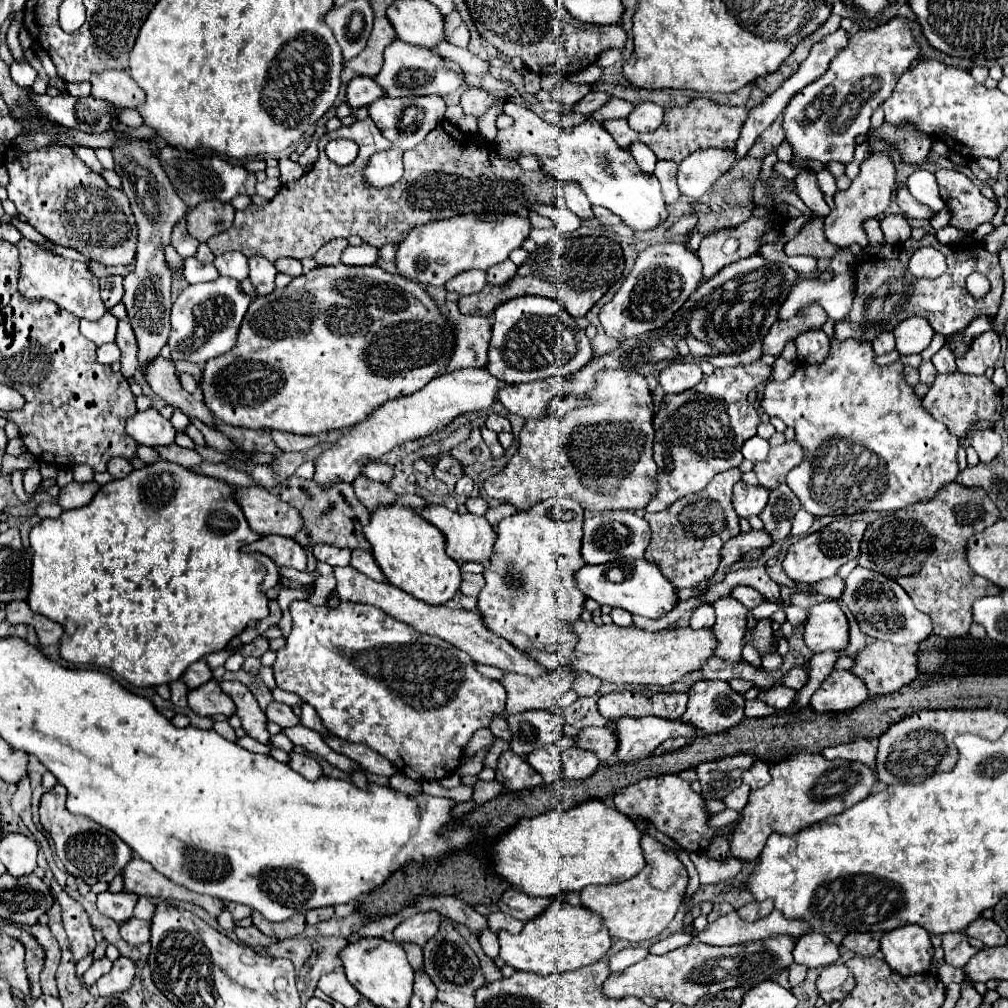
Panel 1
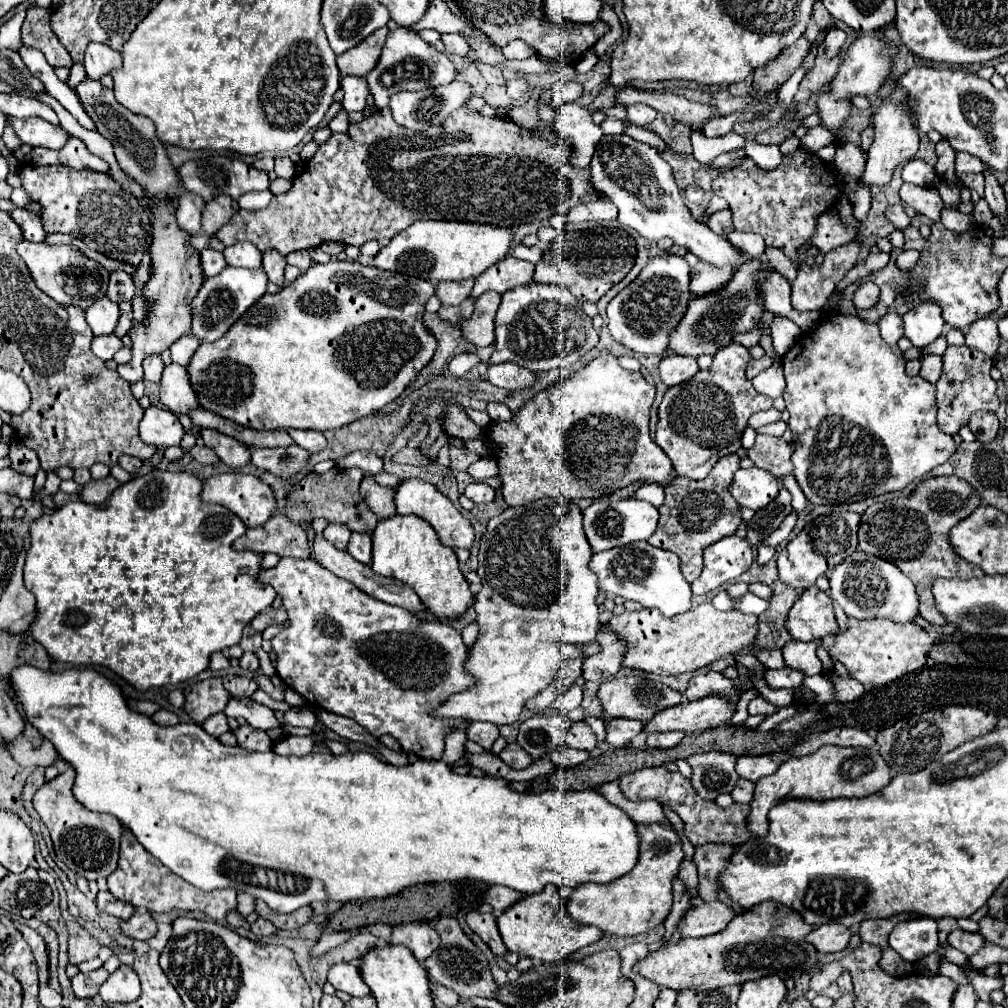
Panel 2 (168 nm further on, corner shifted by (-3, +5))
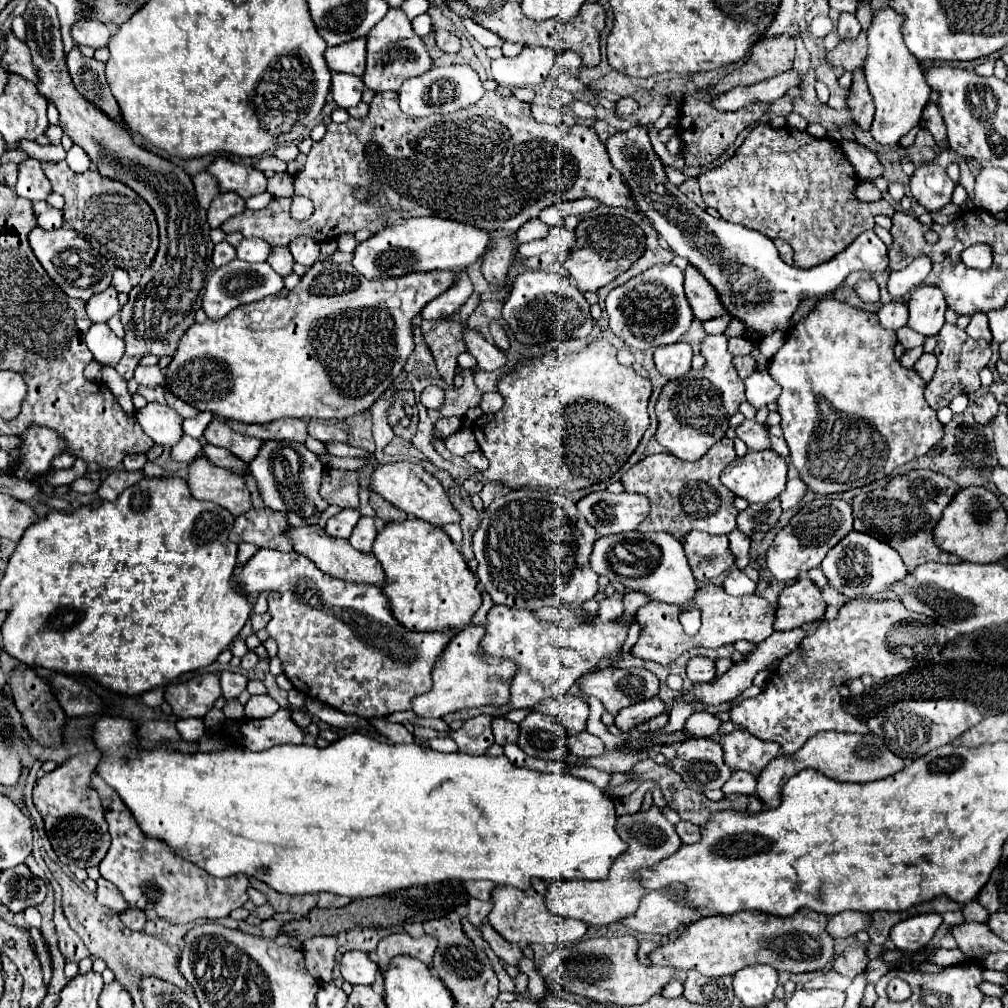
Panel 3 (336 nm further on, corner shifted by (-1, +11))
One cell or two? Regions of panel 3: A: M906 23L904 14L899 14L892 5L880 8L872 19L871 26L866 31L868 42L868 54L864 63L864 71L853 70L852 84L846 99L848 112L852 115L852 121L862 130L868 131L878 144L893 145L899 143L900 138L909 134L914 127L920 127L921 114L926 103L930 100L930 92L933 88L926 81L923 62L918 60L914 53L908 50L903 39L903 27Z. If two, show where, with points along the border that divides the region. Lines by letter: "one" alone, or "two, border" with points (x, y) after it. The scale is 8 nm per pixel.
A: two, border (863, 71), (866, 85), (874, 104), (869, 131)

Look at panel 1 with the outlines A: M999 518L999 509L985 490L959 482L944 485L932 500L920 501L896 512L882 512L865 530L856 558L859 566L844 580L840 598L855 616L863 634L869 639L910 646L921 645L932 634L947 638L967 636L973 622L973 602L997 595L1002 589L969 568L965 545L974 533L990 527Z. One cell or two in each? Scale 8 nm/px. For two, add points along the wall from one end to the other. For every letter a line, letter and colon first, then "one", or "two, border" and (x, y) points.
A: two, border (859, 566), (865, 566), (894, 580), (906, 592), (912, 603), (929, 618), (932, 633)

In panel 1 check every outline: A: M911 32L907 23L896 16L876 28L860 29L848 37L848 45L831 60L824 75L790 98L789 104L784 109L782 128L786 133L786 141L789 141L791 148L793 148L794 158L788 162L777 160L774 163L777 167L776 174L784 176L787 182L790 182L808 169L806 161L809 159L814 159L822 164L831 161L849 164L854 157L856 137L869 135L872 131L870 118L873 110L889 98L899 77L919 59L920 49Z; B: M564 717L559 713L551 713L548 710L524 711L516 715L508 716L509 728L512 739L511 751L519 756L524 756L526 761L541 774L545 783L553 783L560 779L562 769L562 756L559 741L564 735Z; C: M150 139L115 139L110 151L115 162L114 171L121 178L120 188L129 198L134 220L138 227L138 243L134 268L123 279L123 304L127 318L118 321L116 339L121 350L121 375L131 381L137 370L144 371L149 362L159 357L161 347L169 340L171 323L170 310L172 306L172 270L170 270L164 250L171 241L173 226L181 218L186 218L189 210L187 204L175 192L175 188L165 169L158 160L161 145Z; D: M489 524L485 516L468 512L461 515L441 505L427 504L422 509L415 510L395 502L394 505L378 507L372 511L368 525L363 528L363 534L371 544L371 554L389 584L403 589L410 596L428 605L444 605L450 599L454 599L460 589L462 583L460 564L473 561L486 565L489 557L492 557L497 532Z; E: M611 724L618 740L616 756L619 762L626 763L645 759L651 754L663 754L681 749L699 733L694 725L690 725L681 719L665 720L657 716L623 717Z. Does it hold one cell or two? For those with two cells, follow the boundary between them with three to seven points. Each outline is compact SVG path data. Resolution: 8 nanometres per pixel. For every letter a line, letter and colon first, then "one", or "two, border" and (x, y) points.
A: one
B: two, border (554, 743), (536, 748), (525, 757)
C: two, border (127, 317), (137, 343), (139, 369)
D: two, border (416, 510), (444, 537), (444, 550), (459, 564)
E: two, border (688, 740), (684, 736), (669, 738), (661, 742), (652, 751), (653, 753)

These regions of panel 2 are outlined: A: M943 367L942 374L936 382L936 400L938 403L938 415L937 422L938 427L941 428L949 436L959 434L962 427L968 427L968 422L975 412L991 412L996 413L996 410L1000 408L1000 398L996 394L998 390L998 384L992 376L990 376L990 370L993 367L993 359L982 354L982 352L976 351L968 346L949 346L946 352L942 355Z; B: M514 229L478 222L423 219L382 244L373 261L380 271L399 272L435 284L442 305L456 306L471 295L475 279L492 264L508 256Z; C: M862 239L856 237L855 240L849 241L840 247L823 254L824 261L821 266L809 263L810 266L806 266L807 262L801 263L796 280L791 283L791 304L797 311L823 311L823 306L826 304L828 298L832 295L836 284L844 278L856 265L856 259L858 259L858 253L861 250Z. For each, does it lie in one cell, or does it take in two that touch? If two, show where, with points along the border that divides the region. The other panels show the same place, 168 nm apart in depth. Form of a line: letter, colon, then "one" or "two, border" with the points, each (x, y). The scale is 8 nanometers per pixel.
A: one
B: two, border (474, 279), (441, 280), (435, 284)
C: one

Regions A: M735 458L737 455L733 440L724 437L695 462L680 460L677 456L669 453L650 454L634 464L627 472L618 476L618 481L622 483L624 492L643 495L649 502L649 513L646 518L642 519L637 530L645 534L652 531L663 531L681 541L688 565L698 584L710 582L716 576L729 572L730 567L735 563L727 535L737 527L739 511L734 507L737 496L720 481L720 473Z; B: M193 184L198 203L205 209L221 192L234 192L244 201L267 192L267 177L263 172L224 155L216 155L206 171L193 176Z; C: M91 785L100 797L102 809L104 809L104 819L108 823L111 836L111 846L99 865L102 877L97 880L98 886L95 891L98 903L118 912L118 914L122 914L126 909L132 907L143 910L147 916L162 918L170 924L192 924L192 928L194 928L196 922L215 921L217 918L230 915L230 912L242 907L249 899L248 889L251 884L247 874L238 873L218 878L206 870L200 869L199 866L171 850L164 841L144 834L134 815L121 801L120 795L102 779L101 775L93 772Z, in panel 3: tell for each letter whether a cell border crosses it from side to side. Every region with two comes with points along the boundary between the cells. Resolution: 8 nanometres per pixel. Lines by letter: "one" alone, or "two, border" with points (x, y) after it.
A: two, border (726, 535), (710, 534), (694, 528), (689, 529), (681, 537), (681, 540)
B: two, border (206, 170), (216, 179), (220, 192)
C: two, border (102, 877), (108, 879), (116, 886), (129, 906)

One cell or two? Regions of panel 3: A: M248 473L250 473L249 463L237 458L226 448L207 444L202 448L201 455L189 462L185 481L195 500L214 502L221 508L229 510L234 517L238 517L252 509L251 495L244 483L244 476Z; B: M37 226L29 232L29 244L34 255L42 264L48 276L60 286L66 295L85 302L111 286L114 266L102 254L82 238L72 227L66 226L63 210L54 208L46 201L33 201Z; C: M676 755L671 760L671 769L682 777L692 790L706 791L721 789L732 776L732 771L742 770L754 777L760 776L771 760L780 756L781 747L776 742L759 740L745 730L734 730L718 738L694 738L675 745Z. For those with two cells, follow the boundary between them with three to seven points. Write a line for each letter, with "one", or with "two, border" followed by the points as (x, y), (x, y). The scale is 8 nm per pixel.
A: two, border (201, 455), (205, 455), (214, 464), (243, 477)
B: two, border (37, 226), (45, 229), (65, 226)
C: two, border (717, 738), (724, 763), (731, 771)

